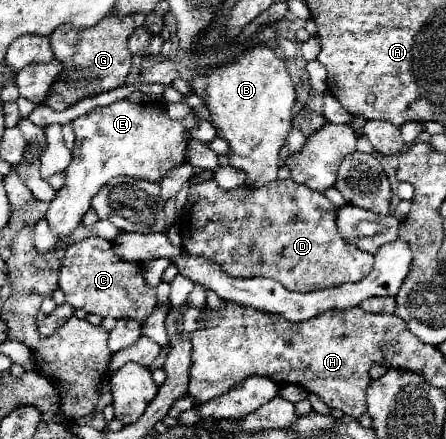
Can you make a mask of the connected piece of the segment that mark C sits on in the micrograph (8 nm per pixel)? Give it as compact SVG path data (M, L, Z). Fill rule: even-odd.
M90 237L66 249L60 269L60 289L64 291L68 305L100 317L128 317L144 323L156 307L156 289L146 285L142 265L122 261L112 251L112 243L100 237Z

